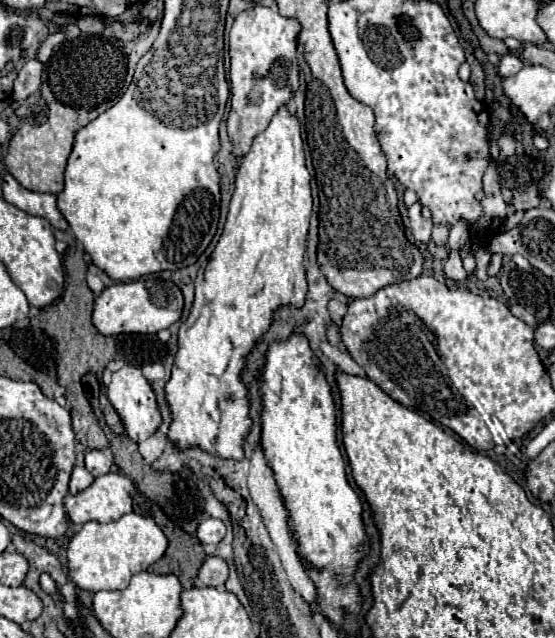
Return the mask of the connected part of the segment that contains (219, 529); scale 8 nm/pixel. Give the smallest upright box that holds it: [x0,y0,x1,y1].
[197,518,225,544]

